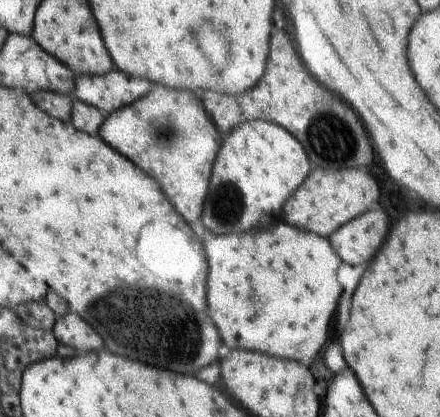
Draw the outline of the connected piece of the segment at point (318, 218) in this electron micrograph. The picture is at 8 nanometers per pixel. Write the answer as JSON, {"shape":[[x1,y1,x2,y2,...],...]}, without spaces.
{"shape":[[315,166,304,179,302,187,298,187,298,191,286,201,284,215,286,223,328,237,351,219,366,213,378,197,380,187,370,173,360,169,329,170]]}

